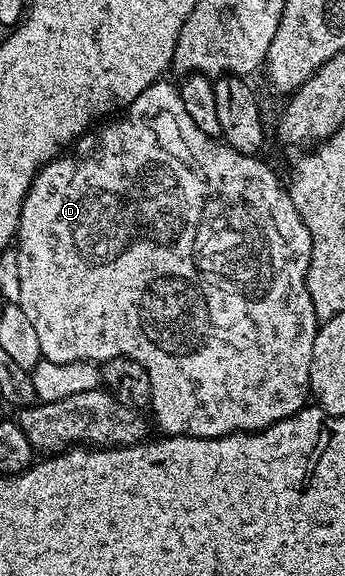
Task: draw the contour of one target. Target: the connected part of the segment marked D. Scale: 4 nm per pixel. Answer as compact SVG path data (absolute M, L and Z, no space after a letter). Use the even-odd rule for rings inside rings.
M159 80L152 83L131 106L126 107L121 116L115 117L107 126L99 125L82 135L74 143L69 152L63 153L46 166L34 178L34 183L30 185L28 196L22 205L22 220L18 224L16 235L16 249L18 252L18 263L20 272L18 273L18 284L16 287L17 305L22 307L24 316L28 316L28 321L36 328L36 336L40 340L40 352L47 362L59 362L68 364L69 362L93 362L101 364L107 362L109 358L131 358L136 360L136 364L144 364L144 372L148 372L148 380L152 384L152 396L150 397L149 409L154 410L154 418L158 421L161 433L166 436L177 436L186 434L190 438L223 438L229 434L245 434L256 430L267 430L272 424L280 420L290 418L294 414L299 414L307 405L310 393L310 369L312 368L312 344L316 344L316 336L320 319L316 316L312 296L308 292L306 277L308 276L308 264L312 256L312 240L308 236L306 226L302 223L300 212L294 209L294 202L290 199L290 191L280 179L274 175L274 170L266 162L261 162L261 157L244 152L236 152L227 146L225 142L208 137L200 128L196 128L196 123L192 121L192 116L188 116L188 108L184 108L184 100L180 100L180 92L175 83Z

